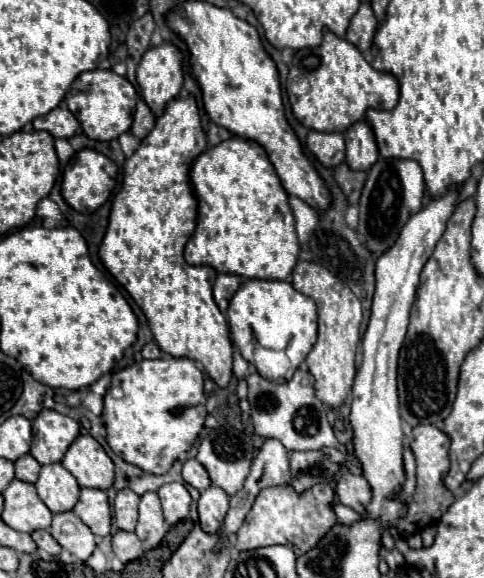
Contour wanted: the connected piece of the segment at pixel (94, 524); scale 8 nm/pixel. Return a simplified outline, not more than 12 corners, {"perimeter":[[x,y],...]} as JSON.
{"perimeter":[[81,488],[73,512],[95,536],[111,532],[103,490]]}

